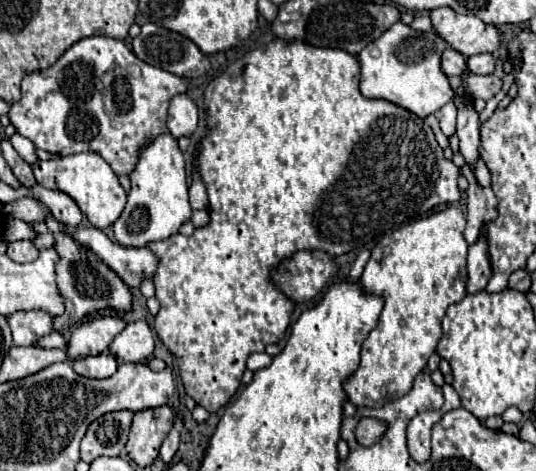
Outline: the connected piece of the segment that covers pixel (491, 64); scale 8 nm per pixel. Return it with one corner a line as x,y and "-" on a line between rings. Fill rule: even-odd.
479,53
479,55
471,55
467,59
467,67
475,75
489,75
495,69
495,61
493,61
491,53

